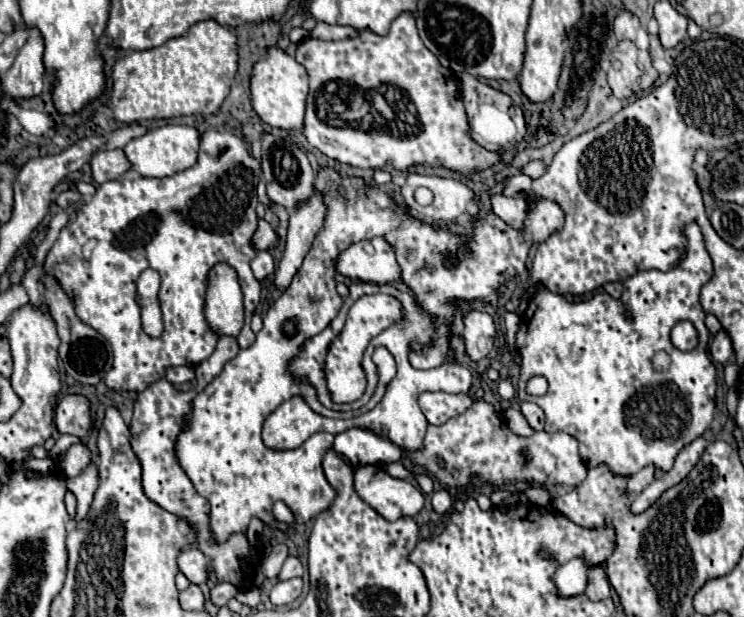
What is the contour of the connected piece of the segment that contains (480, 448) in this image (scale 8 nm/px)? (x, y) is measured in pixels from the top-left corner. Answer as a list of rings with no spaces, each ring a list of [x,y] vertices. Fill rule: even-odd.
[[[485,401],[473,403],[463,415],[449,419],[441,427],[429,425],[425,449],[409,457],[413,463],[427,469],[429,475],[435,475],[445,487],[459,489],[473,487],[471,473],[479,473],[479,485],[507,485],[513,481],[523,481],[545,487],[559,483],[577,487],[587,475],[587,465],[579,455],[579,443],[575,443],[571,435],[537,431],[531,437],[519,437],[507,429],[501,413]],[[521,449],[527,449],[527,457],[531,459],[531,463],[525,463],[525,455],[521,453]],[[439,461],[445,461],[445,469],[439,465]]]

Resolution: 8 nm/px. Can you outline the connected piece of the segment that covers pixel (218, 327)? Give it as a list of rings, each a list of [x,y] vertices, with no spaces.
[[[217,263],[205,281],[205,316],[209,326],[221,337],[237,337],[243,327],[243,293],[235,269]]]

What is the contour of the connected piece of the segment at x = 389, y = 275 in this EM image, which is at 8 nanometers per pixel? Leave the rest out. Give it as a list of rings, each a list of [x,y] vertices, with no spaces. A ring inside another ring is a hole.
[[[373,237],[371,241],[353,243],[339,255],[337,271],[349,279],[371,281],[371,283],[399,283],[401,267],[395,261],[393,247],[385,237]]]

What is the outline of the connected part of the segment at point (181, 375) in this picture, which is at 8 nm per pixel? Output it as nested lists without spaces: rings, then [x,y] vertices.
[[[169,367],[167,373],[165,373],[165,379],[167,379],[169,383],[173,383],[173,385],[177,385],[177,383],[187,383],[187,381],[191,381],[193,377],[195,377],[195,373],[193,373],[193,369],[189,369],[189,367]]]

